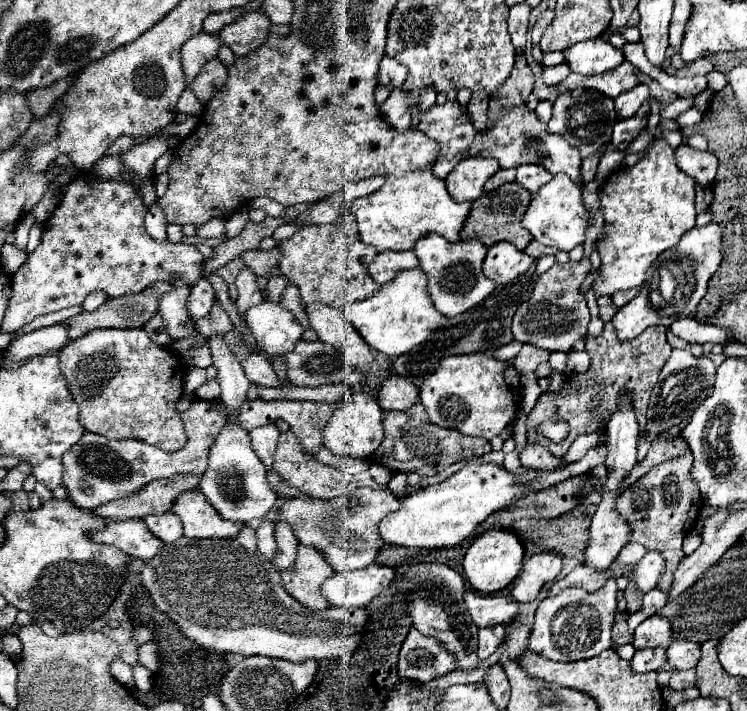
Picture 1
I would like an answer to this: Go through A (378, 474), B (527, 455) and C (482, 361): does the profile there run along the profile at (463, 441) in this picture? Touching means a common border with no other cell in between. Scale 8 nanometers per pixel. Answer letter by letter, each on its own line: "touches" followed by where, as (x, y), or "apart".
A: touches (382, 465)
B: apart
C: touches (449, 427)

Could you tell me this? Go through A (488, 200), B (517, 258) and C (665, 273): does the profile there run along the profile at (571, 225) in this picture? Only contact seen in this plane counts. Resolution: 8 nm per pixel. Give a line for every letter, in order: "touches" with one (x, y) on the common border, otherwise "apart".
A: touches (521, 219)
B: apart
C: apart

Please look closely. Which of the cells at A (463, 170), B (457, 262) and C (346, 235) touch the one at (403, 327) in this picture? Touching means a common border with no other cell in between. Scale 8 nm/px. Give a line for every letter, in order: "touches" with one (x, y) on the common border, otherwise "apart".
A: apart
B: touches (428, 295)
C: touches (362, 299)

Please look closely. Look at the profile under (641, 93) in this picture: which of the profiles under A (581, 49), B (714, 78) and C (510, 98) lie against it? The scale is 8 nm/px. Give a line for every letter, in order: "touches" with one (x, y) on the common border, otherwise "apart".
A: apart
B: apart
C: apart

